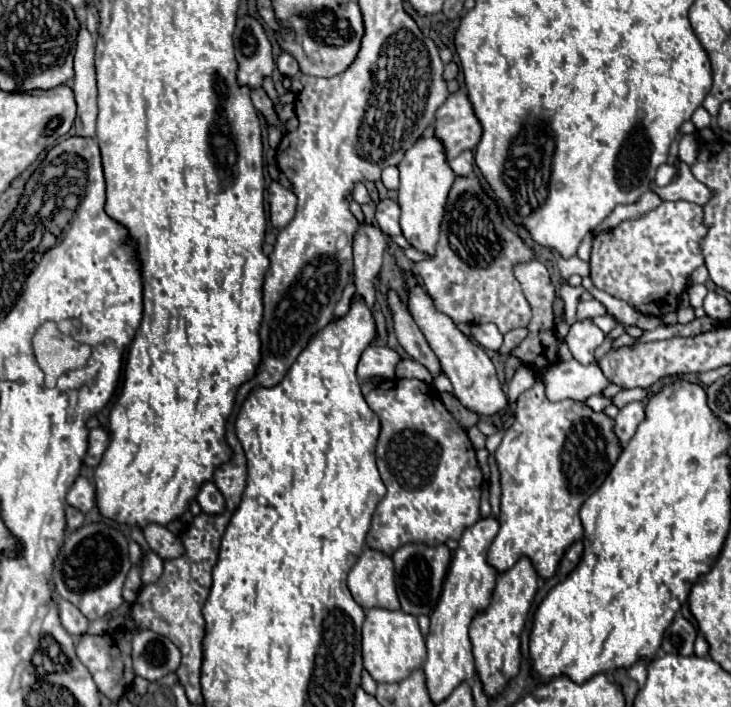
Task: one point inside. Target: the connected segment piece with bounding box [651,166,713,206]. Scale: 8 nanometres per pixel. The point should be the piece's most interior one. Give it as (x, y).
(686, 187)

